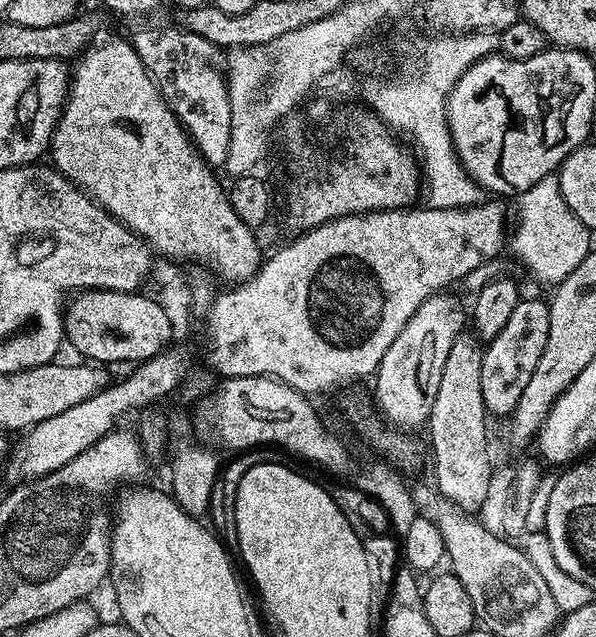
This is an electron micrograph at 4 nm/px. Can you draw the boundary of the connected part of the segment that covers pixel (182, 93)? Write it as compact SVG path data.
M149 17L137 25L131 36L131 44L145 69L153 76L153 82L161 97L178 121L182 129L189 135L190 141L196 145L202 157L213 167L224 166L227 159L227 143L231 143L231 103L229 102L229 75L227 72L227 53L221 46L203 39L203 35L195 35L182 29L180 24L161 25L157 17Z

